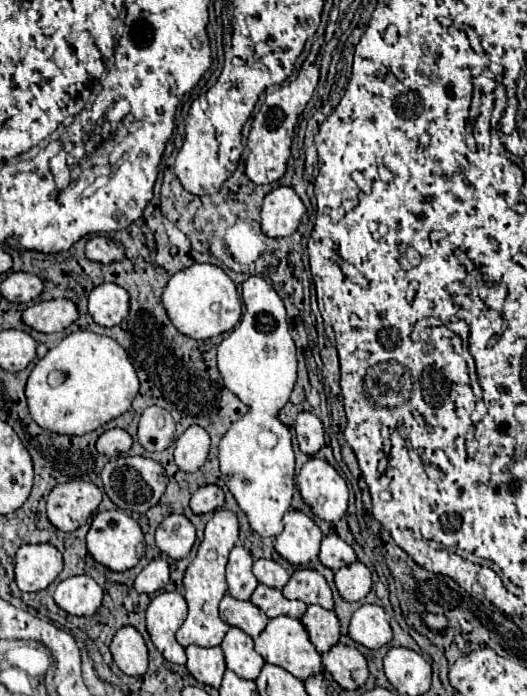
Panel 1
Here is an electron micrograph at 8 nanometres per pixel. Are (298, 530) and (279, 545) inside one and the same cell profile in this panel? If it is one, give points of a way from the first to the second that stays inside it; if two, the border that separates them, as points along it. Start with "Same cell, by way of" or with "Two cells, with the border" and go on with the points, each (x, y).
Same cell, by way of (288, 545)

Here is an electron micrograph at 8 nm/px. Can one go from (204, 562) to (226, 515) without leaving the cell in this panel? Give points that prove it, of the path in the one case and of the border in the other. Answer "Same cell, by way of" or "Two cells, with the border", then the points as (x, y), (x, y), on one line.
Same cell, by way of (203, 550), (227, 534)

